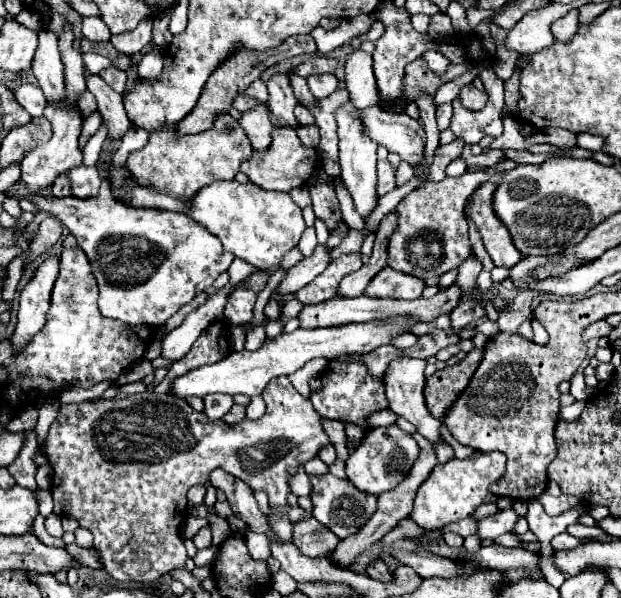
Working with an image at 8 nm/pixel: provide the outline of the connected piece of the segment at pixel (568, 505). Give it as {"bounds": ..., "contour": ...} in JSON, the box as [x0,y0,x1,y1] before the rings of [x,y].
{"bounds":[535,492,581,517],"contour":[[[544,492],[535,500],[542,504],[545,512],[551,517],[558,516],[581,503],[573,496],[561,494],[559,497],[553,497],[547,492]]]}

